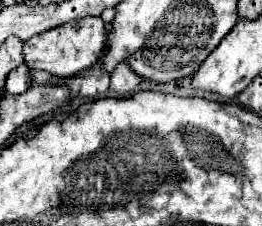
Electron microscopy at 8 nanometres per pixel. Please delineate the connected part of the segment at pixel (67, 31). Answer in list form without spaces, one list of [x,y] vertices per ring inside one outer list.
[[[84,17],[26,39],[24,61],[32,69],[48,71],[58,77],[70,77],[94,65],[104,51],[104,43],[106,43],[106,23],[100,17]]]

